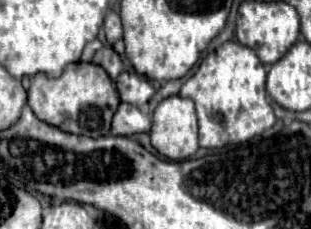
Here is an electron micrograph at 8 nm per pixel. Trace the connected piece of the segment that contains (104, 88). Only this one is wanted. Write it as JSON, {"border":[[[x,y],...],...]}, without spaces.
{"border":[[[75,62],[65,68],[65,72],[51,80],[45,74],[35,74],[31,78],[29,92],[29,106],[33,108],[33,114],[69,134],[79,136],[109,136],[111,134],[111,120],[117,112],[121,100],[117,96],[117,88],[107,76],[107,72],[97,64],[87,62]]]}

